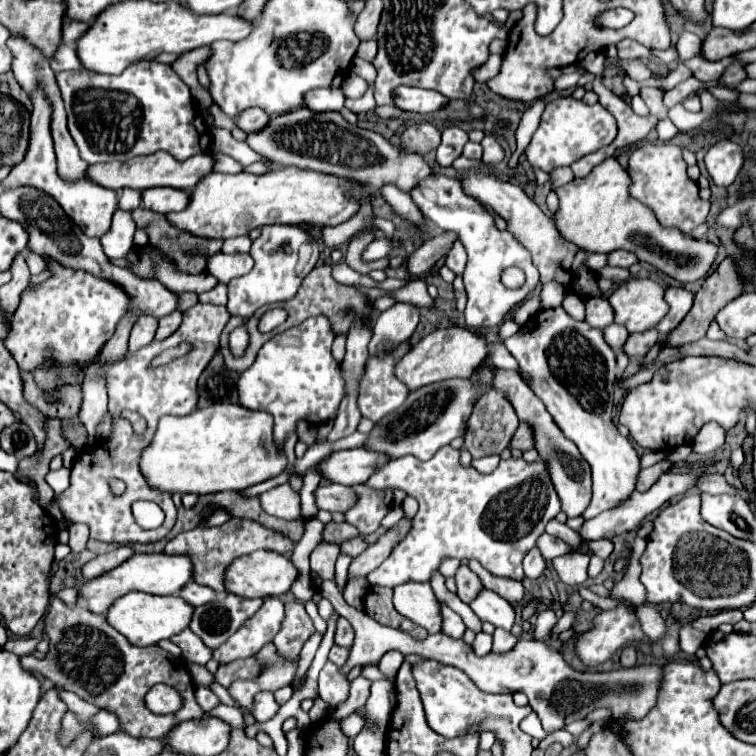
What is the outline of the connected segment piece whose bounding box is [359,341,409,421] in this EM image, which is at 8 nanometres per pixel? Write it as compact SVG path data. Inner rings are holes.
M409 341L403 343L397 351L389 353L389 357L385 359L371 357L367 361L367 369L359 387L359 409L363 417L371 421L379 421L381 417L395 411L405 401L409 391L395 377L393 369L399 357L407 353L407 349L409 349Z

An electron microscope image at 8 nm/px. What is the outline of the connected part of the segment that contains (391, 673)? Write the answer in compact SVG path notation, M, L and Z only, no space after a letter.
M389 651L389 653L385 653L385 655L383 655L379 671L383 673L383 677L385 677L385 679L393 679L393 677L395 677L395 673L399 671L401 663L403 663L403 655L401 655L399 651Z

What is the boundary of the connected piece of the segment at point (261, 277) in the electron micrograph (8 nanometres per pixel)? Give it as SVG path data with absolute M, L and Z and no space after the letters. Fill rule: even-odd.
M267 225L261 227L261 235L253 241L251 257L255 259L255 267L251 269L251 273L227 283L227 309L231 315L239 315L243 319L249 319L263 305L289 301L291 297L295 297L301 281L319 259L319 245L317 239L301 225Z

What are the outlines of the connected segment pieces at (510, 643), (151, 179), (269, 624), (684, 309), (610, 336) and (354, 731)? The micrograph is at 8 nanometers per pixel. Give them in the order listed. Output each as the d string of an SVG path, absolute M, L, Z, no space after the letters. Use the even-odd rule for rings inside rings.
M499 627L495 629L495 633L493 633L493 651L495 653L505 653L505 651L513 649L515 643L517 643L517 637L513 633L499 629Z
M153 153L147 157L133 157L131 161L115 161L115 163L99 163L99 165L91 165L87 167L87 179L95 181L107 189L119 191L119 189L149 189L149 187L175 187L175 189L183 189L183 191L191 191L197 181L207 175L213 167L213 159L209 155L195 155L189 157L187 161L177 161L173 155L169 153Z
M277 597L265 599L261 609L249 617L235 635L231 635L219 649L213 649L213 659L217 663L231 663L235 659L247 659L259 653L259 649L273 641L279 633L285 617L283 601Z
M669 287L665 291L665 301L669 303L669 313L655 327L661 337L671 333L683 321L683 317L689 313L689 309L693 305L693 293L683 287Z
M613 323L613 325L607 325L607 329L603 329L603 337L605 337L607 345L611 345L611 349L613 349L615 353L619 353L621 347L625 345L629 333L627 333L627 329L625 329L623 325Z
M353 713L353 715L345 717L345 719L341 719L339 725L341 725L341 731L343 731L349 739L355 739L355 737L361 733L361 729L365 727L365 721L361 719L361 715Z

